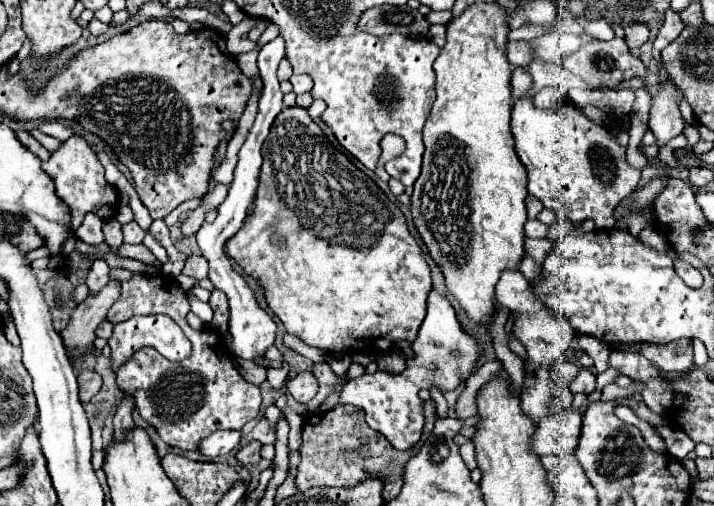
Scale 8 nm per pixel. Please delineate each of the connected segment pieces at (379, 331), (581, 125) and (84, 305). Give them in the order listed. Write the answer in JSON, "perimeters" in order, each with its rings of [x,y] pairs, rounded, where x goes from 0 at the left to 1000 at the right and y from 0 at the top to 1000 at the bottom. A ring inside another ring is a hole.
{"perimeters":[[[[420,208],[398,211],[395,223],[384,235],[378,267],[367,287],[367,306],[370,306],[370,326],[367,326],[367,342],[364,342],[364,370],[359,377],[359,397],[353,401],[350,425],[345,429],[339,453],[317,476],[317,500],[347,543],[353,543],[364,555],[381,619],[389,623],[389,630],[398,638],[401,654],[406,662],[415,662],[417,670],[423,670],[429,682],[448,686],[448,690],[462,686],[459,698],[465,698],[465,694],[490,698],[499,690],[529,690],[532,694],[532,686],[535,682],[541,686],[541,678],[549,682],[552,674],[560,674],[560,670],[580,674],[580,666],[591,642],[591,630],[597,623],[597,587],[605,571],[605,555],[602,555],[602,532],[599,532],[597,516],[591,512],[583,472],[574,464],[574,457],[569,449],[569,433],[566,433],[563,417],[538,385],[538,377],[532,377],[532,370],[515,346],[501,338],[501,330],[485,310],[482,298],[468,294],[468,287],[459,279],[459,271],[448,255],[448,247]],[[384,464],[392,468],[392,484],[381,480]]],[[[731,188],[717,215],[717,271],[723,306],[739,338],[739,381],[756,393],[762,409],[801,441],[829,433],[838,453],[857,453],[863,445],[860,413],[894,370],[896,338],[877,318],[877,291],[871,291],[849,251],[824,235],[804,204],[790,204],[787,215],[756,215],[745,192]]],[[[154,551],[146,571],[123,583],[123,591],[118,591],[106,607],[106,615],[98,626],[98,642],[87,654],[87,670],[92,678],[92,690],[98,690],[98,702],[101,690],[115,690],[132,678],[134,670],[132,654],[148,630],[148,619],[154,603],[165,591],[165,579],[168,579],[168,555]]]]}

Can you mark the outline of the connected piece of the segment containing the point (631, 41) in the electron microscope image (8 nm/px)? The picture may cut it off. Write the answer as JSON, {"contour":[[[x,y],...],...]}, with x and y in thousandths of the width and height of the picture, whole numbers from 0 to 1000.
{"contour":[[[880,49],[877,57],[877,85],[882,97],[894,97],[908,77],[908,53],[905,49]]]}

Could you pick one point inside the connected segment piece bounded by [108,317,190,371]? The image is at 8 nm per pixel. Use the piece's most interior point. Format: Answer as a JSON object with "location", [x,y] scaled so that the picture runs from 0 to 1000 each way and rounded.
{"location":[190,656]}

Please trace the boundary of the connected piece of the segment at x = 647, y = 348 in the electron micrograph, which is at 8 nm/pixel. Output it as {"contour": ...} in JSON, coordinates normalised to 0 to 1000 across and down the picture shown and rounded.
{"contour":[[[950,670],[933,682],[899,682],[896,698],[933,737],[961,737],[972,725],[969,670]]]}

